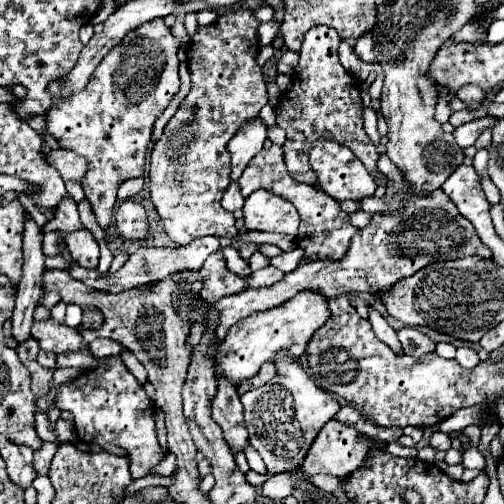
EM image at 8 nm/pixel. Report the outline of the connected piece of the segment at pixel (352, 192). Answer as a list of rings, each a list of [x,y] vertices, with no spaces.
[[[332,141],[314,143],[314,147],[310,151],[310,165],[316,171],[320,191],[324,191],[326,195],[330,195],[336,201],[344,201],[344,199],[360,201],[360,199],[372,197],[378,187],[376,181],[372,179],[372,175],[368,173],[368,169],[362,165],[362,161],[356,159],[356,155],[348,147],[332,143]]]

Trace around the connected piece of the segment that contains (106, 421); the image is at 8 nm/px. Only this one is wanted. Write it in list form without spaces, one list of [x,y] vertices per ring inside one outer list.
[[[118,357],[104,359],[98,369],[90,369],[74,381],[60,385],[54,397],[54,405],[74,415],[74,425],[82,441],[96,445],[116,443],[124,447],[130,459],[132,479],[146,477],[150,469],[164,459],[162,447],[156,439],[154,403],[142,389],[140,381],[126,369],[122,359]]]

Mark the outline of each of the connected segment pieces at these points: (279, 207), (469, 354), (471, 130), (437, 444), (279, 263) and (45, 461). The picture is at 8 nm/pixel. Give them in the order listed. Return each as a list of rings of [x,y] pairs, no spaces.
[[[254,191],[244,205],[244,221],[248,231],[268,231],[268,233],[298,233],[298,211],[292,203],[270,195],[270,191]]]
[[[466,345],[458,347],[458,351],[456,351],[456,361],[458,361],[462,367],[466,367],[466,369],[472,369],[472,367],[476,367],[476,365],[480,363],[478,353],[476,353],[474,349],[466,347]]]
[[[484,117],[484,119],[476,119],[476,121],[470,121],[470,123],[464,123],[458,129],[454,129],[456,143],[462,149],[466,149],[466,147],[474,145],[474,141],[480,137],[482,131],[492,129],[494,125],[496,125],[496,117]]]
[[[442,432],[433,433],[430,437],[431,446],[437,451],[447,451],[451,448],[451,440],[448,434]]]
[[[301,247],[283,252],[281,255],[270,258],[270,265],[282,270],[284,273],[294,271],[298,267],[298,262],[303,257],[304,250]]]
[[[44,443],[44,447],[34,453],[34,471],[38,475],[46,475],[50,471],[50,463],[52,463],[56,449],[58,447],[54,443]]]

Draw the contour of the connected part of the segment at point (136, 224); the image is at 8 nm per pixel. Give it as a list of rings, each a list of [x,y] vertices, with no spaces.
[[[124,201],[116,209],[116,227],[120,231],[120,237],[140,241],[148,237],[148,221],[146,211],[136,201]]]

